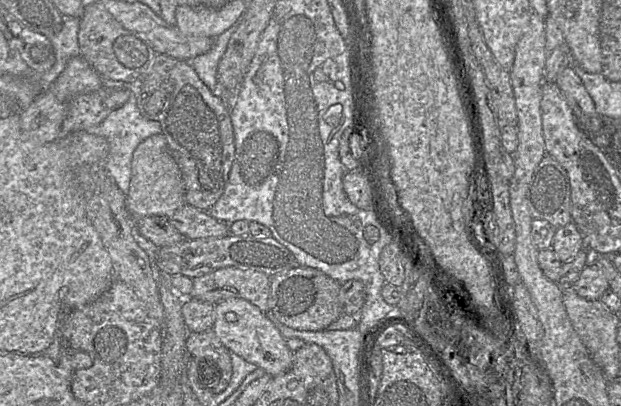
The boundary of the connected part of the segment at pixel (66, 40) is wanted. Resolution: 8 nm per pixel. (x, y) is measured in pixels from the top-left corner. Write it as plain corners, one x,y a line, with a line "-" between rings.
67,17
63,22
61,31
49,39
54,49
55,63
39,77
39,87
41,88
51,85
65,69
67,62
80,55
78,45
80,18

